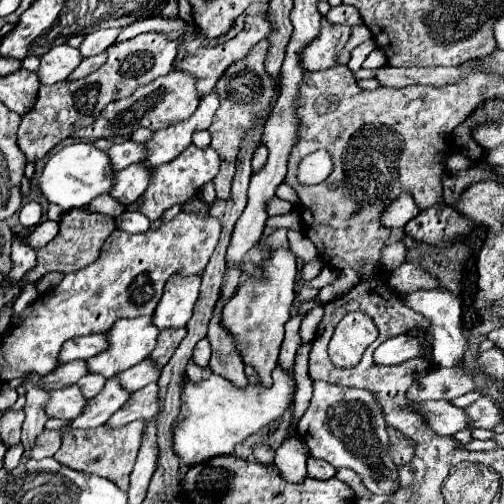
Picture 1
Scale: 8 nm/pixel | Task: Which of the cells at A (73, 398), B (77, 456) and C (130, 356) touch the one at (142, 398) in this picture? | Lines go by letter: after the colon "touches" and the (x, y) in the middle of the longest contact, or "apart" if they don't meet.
A: apart
B: touches (125, 424)
C: apart

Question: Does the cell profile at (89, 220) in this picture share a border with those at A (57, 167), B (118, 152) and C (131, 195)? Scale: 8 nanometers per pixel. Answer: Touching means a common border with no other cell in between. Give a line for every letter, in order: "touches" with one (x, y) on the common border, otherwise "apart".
A: touches (76, 207)
B: apart
C: apart

